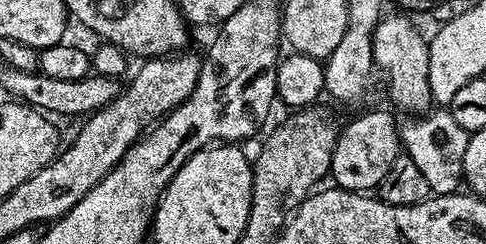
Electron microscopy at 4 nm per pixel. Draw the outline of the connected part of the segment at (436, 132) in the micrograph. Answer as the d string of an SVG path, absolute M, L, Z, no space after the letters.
M436 108L423 116L412 116L408 123L400 126L400 141L403 153L414 164L418 164L426 184L430 184L432 194L455 194L464 182L464 161L470 137L469 131L454 120L451 109Z

